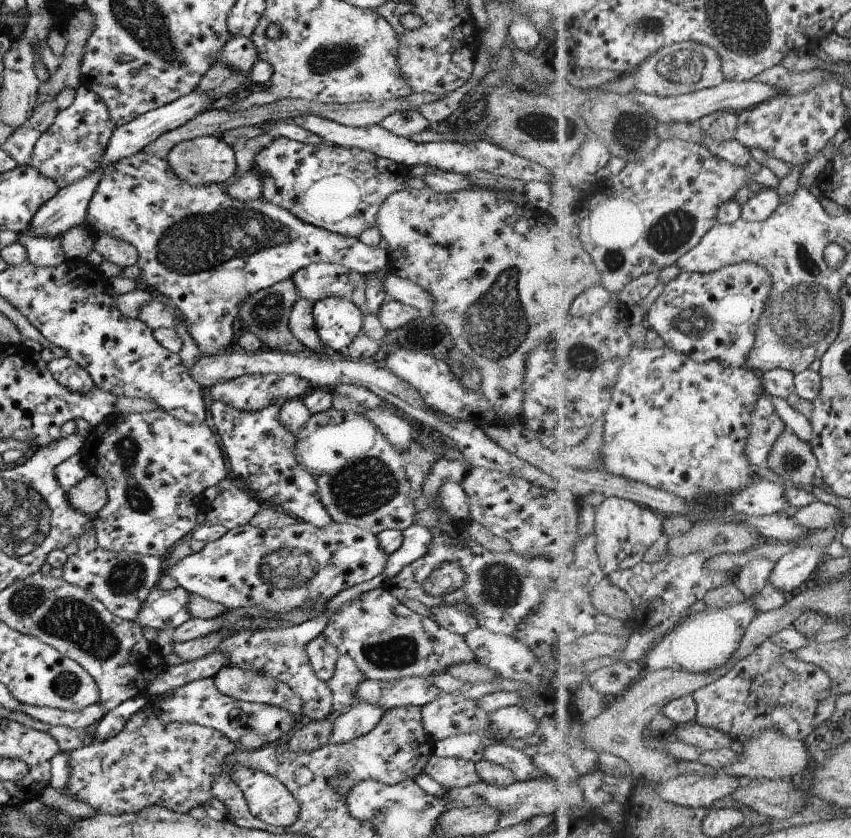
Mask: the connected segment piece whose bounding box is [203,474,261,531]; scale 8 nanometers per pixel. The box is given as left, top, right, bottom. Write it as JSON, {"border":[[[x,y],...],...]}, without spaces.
{"border":[[[229,474],[216,487],[220,491],[209,504],[203,525],[221,525],[228,531],[247,524],[261,508],[251,494]]]}

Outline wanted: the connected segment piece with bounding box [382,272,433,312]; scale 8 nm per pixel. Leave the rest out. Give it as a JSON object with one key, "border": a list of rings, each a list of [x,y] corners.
{"border":[[[393,273],[384,274],[382,289],[389,300],[416,308],[420,312],[433,310],[433,300],[428,292],[425,292],[419,285],[395,276]]]}

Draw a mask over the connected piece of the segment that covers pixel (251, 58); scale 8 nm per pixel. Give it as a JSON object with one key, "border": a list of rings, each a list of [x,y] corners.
{"border":[[[229,36],[218,51],[217,61],[233,67],[234,71],[239,71],[248,80],[249,72],[257,61],[256,50],[249,39]]]}

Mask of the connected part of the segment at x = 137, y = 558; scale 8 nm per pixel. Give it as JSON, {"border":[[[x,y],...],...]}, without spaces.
{"border":[[[93,528],[85,531],[75,542],[77,552],[67,556],[60,577],[65,582],[90,592],[117,618],[137,622],[141,605],[163,574],[163,559],[153,555],[129,554],[123,551],[118,553],[99,548]]]}

